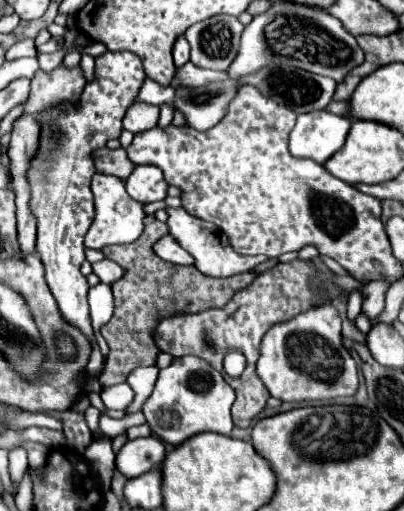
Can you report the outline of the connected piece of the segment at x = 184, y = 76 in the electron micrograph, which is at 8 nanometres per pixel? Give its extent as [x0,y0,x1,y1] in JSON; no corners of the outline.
[171,62,227,88]

